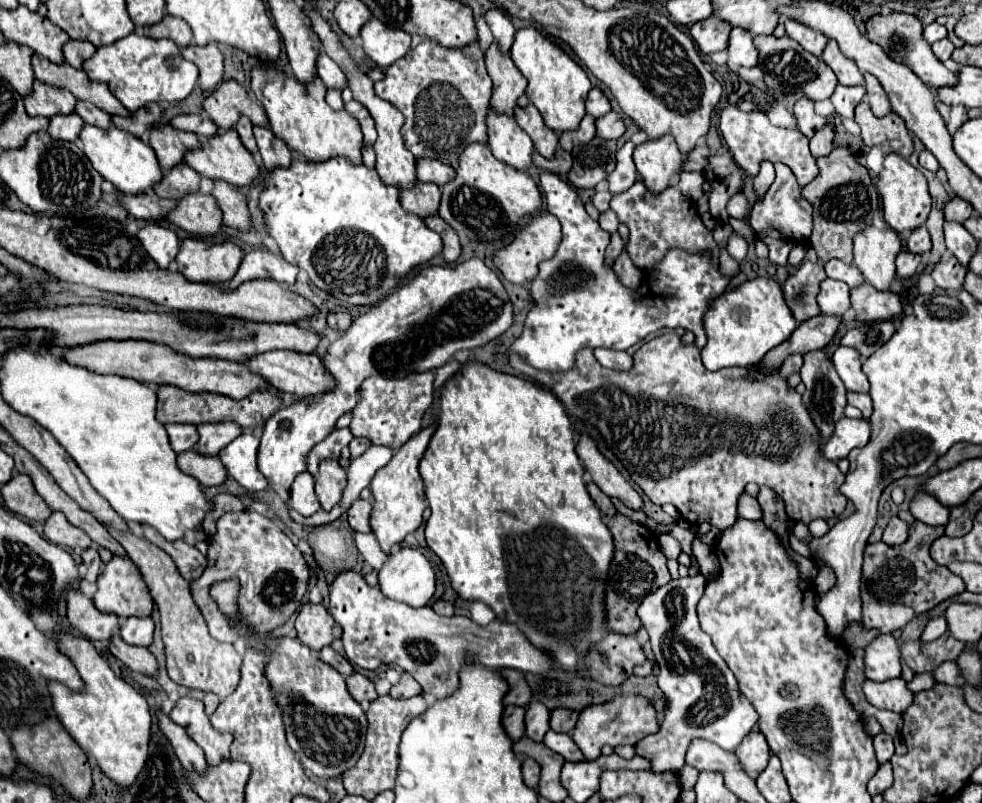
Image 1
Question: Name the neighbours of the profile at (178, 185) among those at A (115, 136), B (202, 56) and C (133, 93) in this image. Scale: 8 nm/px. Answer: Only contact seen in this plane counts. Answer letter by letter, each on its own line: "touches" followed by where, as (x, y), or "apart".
A: touches (155, 182)
B: apart
C: apart

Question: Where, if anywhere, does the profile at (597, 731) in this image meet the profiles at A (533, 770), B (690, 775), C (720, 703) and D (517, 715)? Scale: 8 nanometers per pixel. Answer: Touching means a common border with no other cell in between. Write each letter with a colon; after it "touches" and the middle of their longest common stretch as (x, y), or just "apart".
A: apart
B: apart
C: touches (647, 735)
D: apart

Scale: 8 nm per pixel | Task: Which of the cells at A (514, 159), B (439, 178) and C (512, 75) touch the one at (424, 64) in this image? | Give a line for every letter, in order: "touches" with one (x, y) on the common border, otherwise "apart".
A: touches (486, 125)
B: touches (437, 159)
C: touches (490, 78)

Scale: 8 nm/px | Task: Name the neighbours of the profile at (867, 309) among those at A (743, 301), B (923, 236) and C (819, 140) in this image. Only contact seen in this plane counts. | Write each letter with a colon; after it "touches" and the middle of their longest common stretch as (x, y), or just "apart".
A: apart
B: apart
C: apart

